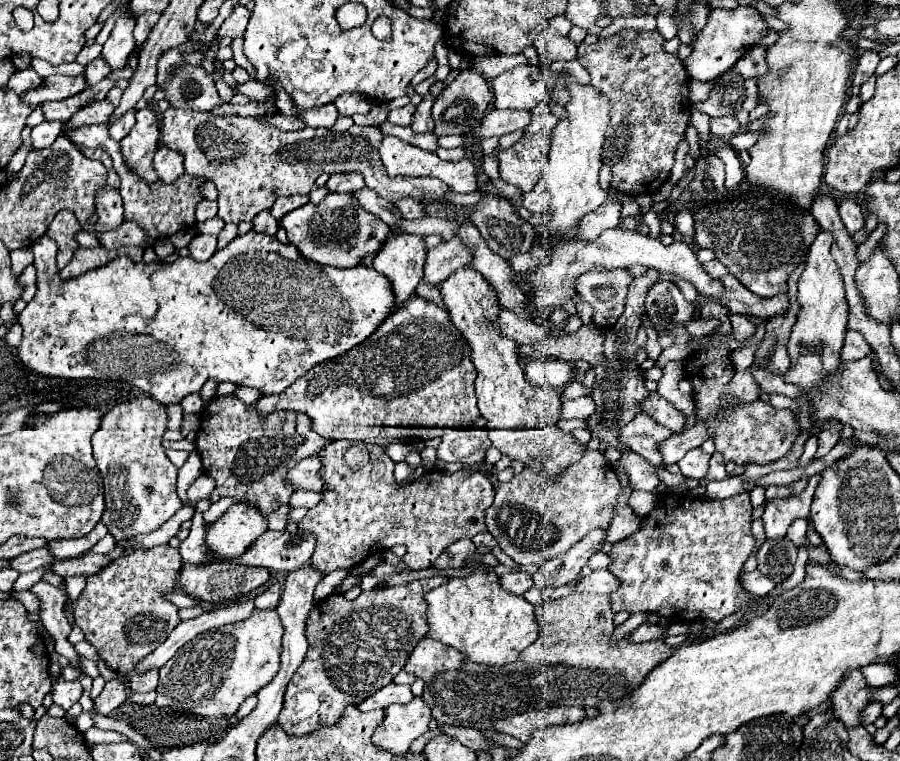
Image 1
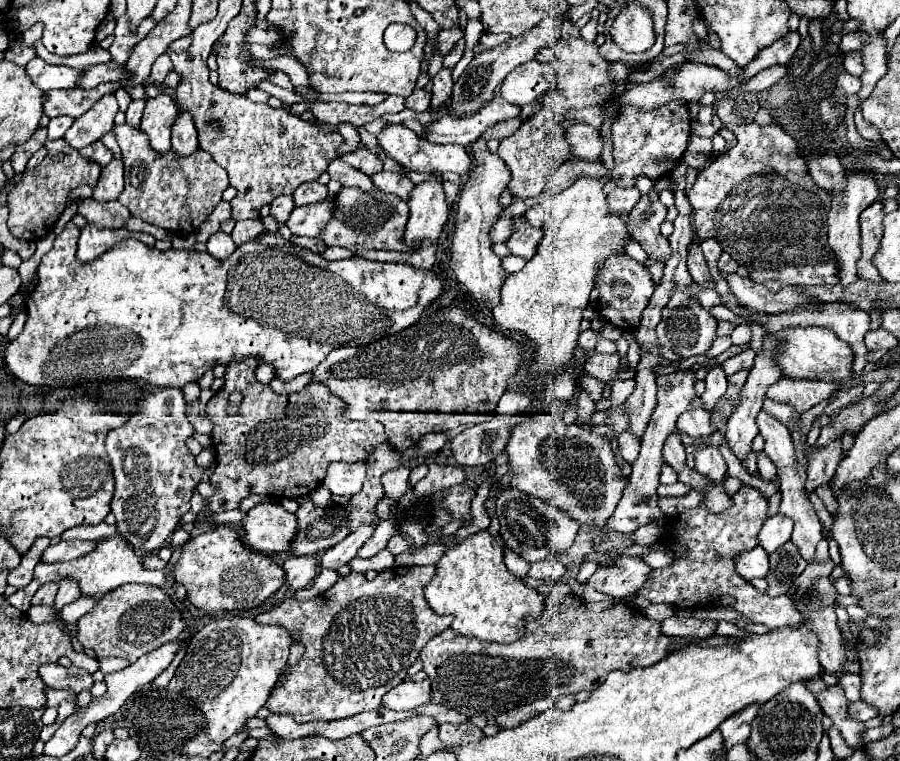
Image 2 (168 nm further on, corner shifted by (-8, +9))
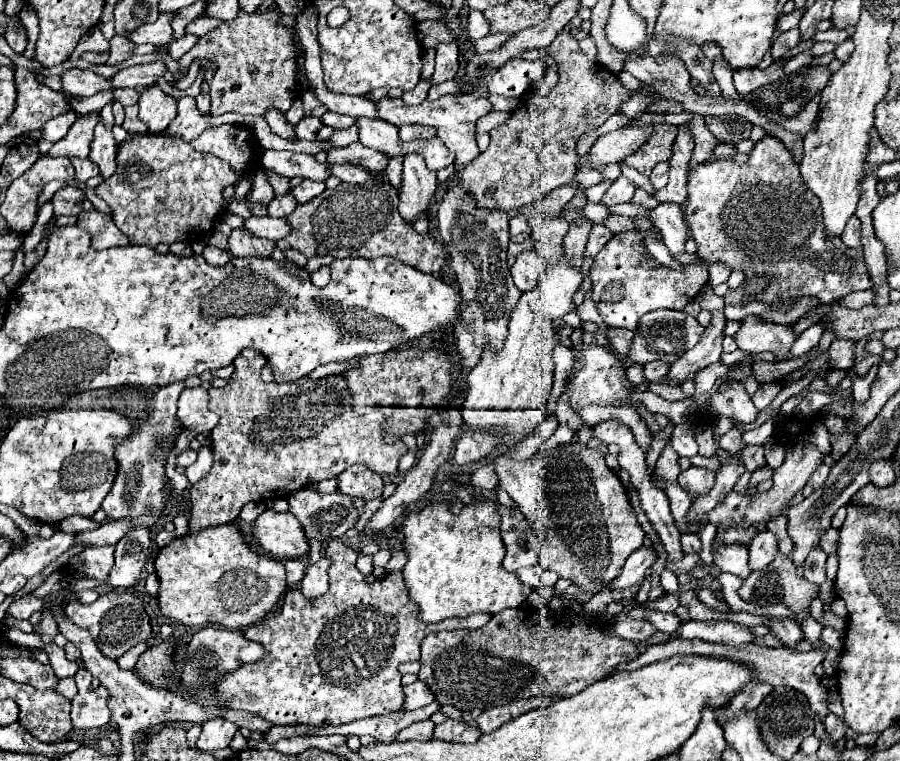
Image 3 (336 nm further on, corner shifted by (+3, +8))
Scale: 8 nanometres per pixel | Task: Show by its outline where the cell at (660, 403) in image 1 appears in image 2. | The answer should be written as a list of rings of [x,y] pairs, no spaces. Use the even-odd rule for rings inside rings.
[[[694,409],[694,411],[688,411],[686,415],[680,415],[678,429],[686,431],[690,437],[702,437],[702,439],[716,431],[712,425],[710,413],[706,409]]]

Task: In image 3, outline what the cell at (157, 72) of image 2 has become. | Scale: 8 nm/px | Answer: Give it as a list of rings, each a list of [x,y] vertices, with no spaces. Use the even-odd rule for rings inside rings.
[[[239,8],[237,18],[223,22],[213,32],[199,38],[195,48],[178,61],[181,71],[174,76],[180,81],[195,59],[209,60],[217,66],[211,78],[211,114],[239,112],[261,116],[267,108],[287,112],[291,100],[299,96],[299,84],[295,82],[295,48],[291,44],[293,32],[277,24],[277,8],[265,12],[265,16],[249,14]]]

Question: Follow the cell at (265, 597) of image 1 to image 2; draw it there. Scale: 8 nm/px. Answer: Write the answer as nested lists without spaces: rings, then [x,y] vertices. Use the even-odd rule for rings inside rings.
[[[290,557],[284,561],[284,571],[286,571],[286,581],[288,585],[294,589],[294,591],[300,591],[300,589],[306,589],[316,573],[318,573],[318,565],[320,561],[316,557]]]

